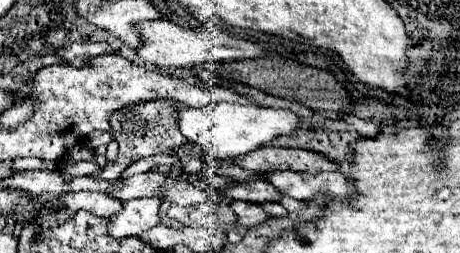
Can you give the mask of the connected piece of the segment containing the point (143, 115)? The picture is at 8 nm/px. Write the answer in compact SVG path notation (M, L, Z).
M155 99L155 101L135 103L135 105L117 109L109 117L109 123L111 123L113 137L119 143L119 161L107 163L107 167L99 175L93 175L93 177L113 181L113 179L119 179L121 171L125 167L129 167L133 159L141 159L141 157L149 157L149 155L177 155L177 149L189 143L179 133L179 123L175 123L177 113L179 113L179 107L171 99Z

